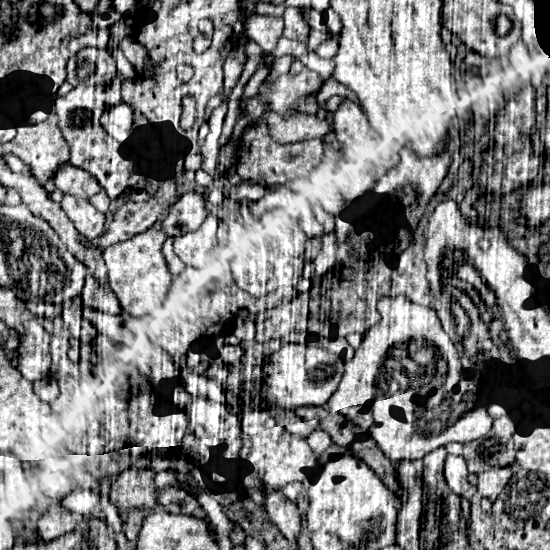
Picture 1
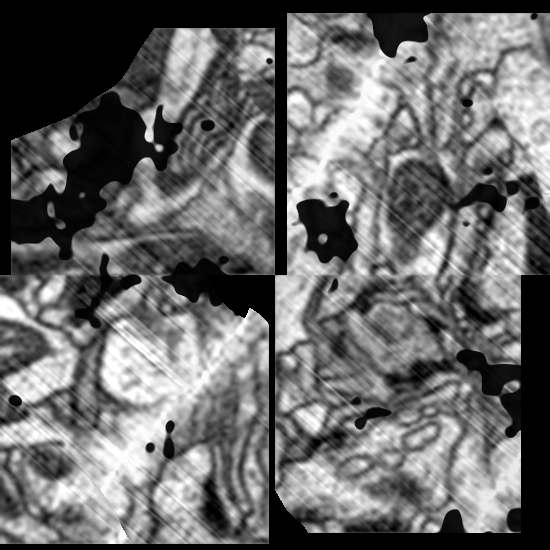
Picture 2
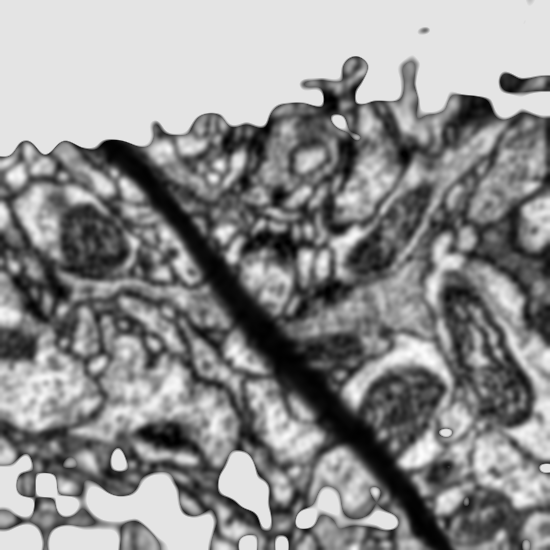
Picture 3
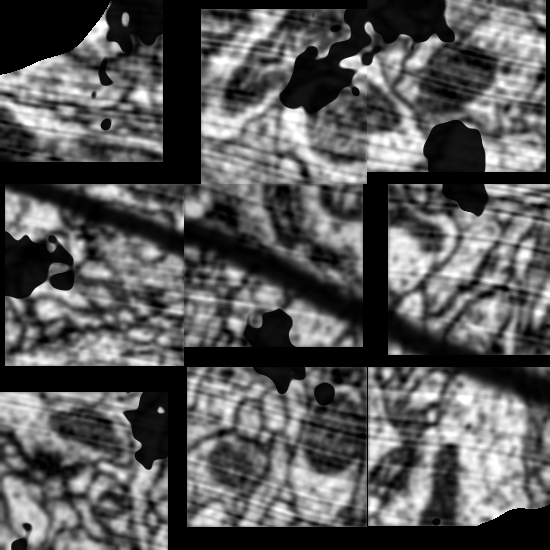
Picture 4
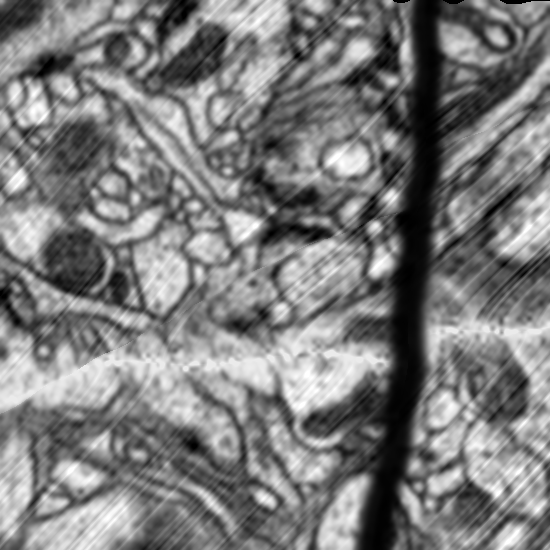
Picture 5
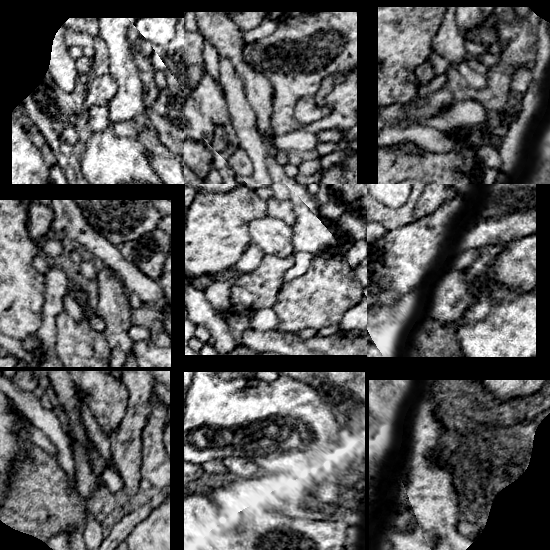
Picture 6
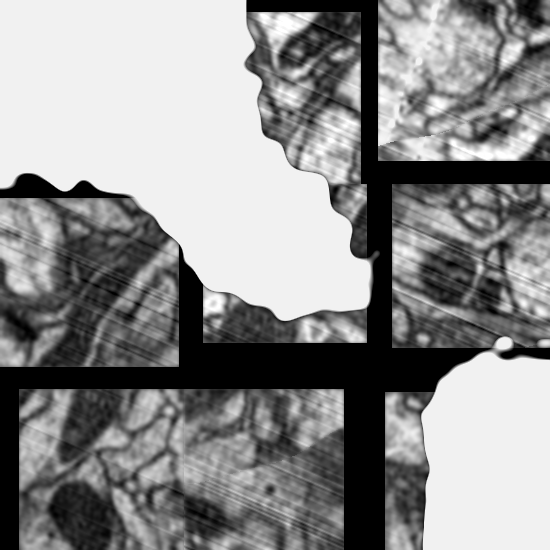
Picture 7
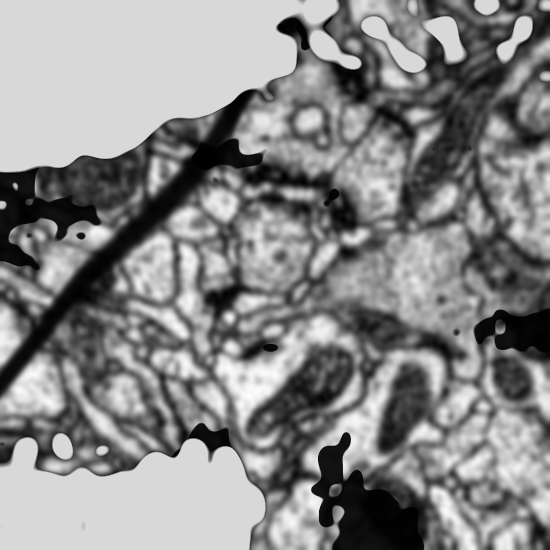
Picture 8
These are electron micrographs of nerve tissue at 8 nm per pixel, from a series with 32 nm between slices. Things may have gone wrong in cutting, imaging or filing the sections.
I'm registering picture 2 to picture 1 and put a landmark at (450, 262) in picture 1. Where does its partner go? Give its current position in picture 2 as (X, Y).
(172, 185)

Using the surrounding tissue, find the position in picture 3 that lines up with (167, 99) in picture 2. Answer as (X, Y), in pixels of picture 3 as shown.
(522, 326)

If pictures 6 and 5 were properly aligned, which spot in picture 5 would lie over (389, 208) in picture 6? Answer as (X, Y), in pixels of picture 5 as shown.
(360, 178)

